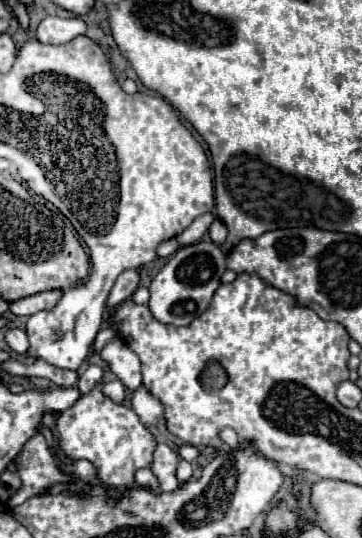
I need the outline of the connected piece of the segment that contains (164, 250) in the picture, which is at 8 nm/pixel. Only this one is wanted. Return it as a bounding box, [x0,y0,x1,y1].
[156,238,180,258]

